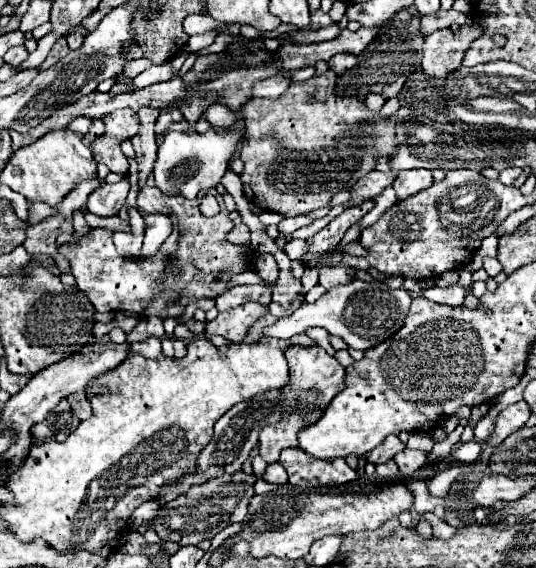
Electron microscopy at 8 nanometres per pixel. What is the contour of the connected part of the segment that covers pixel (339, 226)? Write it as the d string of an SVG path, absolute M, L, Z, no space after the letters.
M364 201L362 205L356 205L356 207L350 207L346 213L338 215L334 221L330 221L316 237L312 237L308 243L310 243L310 253L300 257L300 261L310 261L316 253L328 253L328 251L334 251L336 245L340 243L340 239L344 237L344 233L348 231L348 227L352 227L354 223L358 223L370 209L374 207L374 201Z

